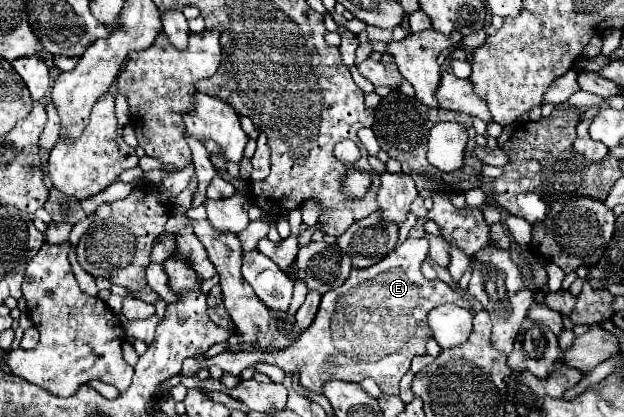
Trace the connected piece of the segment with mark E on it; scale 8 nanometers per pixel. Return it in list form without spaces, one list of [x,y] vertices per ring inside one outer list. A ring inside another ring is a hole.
[[[405,239],[401,245],[383,259],[383,263],[375,263],[375,267],[353,269],[349,279],[323,295],[319,313],[307,331],[299,335],[299,339],[287,347],[283,353],[263,353],[263,351],[237,351],[237,353],[221,353],[213,359],[201,359],[201,369],[209,369],[211,365],[221,365],[227,373],[239,375],[243,369],[253,367],[259,361],[279,365],[283,371],[295,373],[299,371],[299,381],[307,389],[321,393],[323,381],[341,379],[341,381],[363,381],[365,377],[375,379],[383,393],[397,395],[399,381],[409,371],[413,355],[423,355],[425,339],[431,337],[427,327],[427,311],[431,307],[453,303],[464,309],[471,309],[469,302],[460,295],[455,295],[451,287],[447,287],[441,279],[425,279],[421,275],[421,263],[427,259],[429,239]],[[335,323],[339,327],[359,327],[355,335],[367,335],[367,355],[371,359],[347,359],[339,347],[335,347]]]

